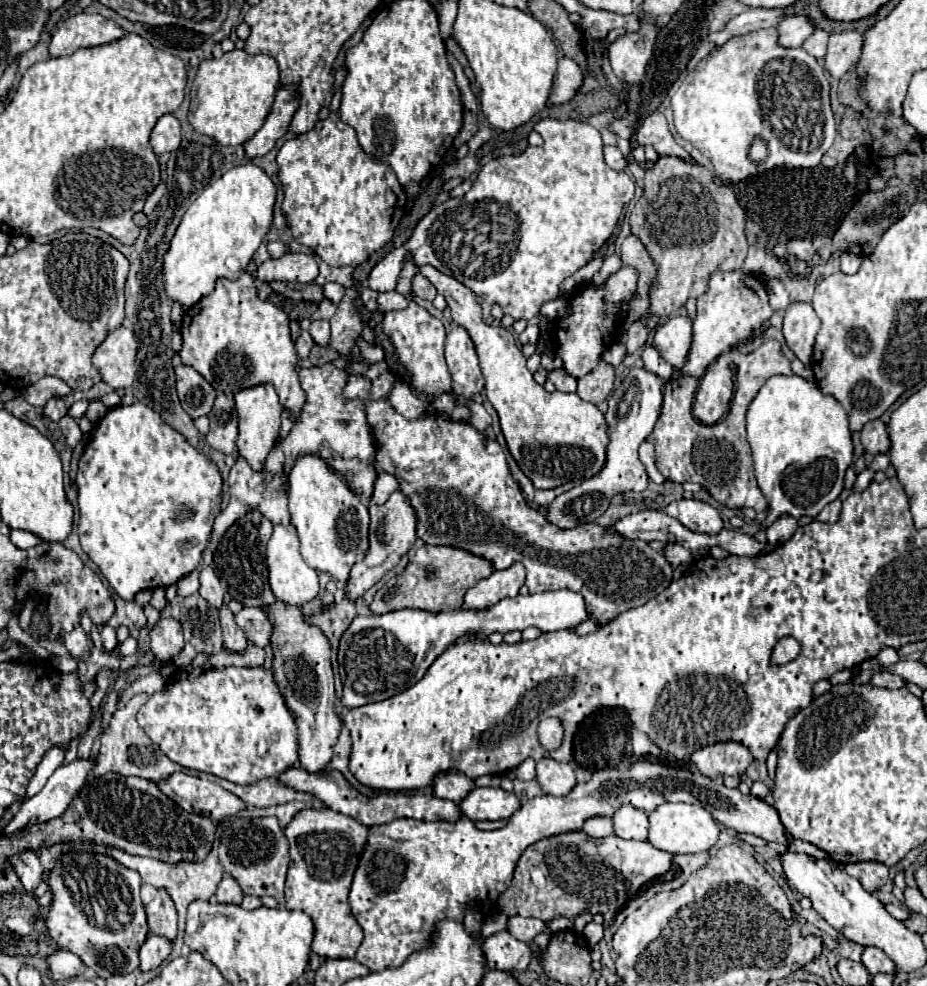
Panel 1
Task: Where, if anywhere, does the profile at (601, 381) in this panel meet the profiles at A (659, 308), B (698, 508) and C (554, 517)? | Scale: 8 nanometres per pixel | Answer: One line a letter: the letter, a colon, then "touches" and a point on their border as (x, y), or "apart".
A: apart
B: apart
C: touches (611, 392)

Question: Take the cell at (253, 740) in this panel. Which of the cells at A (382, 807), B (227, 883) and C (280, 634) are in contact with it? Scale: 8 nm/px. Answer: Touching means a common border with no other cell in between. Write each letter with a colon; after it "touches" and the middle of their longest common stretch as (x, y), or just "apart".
A: touches (287, 769)
B: apart
C: touches (290, 711)

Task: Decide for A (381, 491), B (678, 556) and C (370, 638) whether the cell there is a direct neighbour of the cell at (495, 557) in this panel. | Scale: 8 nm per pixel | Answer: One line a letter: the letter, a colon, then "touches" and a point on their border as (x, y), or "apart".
A: touches (397, 481)
B: touches (667, 561)
C: touches (566, 589)

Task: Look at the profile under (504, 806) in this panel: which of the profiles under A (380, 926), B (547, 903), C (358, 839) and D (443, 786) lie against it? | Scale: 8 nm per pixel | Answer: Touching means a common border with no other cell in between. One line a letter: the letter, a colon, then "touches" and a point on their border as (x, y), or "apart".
A: touches (516, 810)
B: apart
C: apart
D: touches (466, 794)

